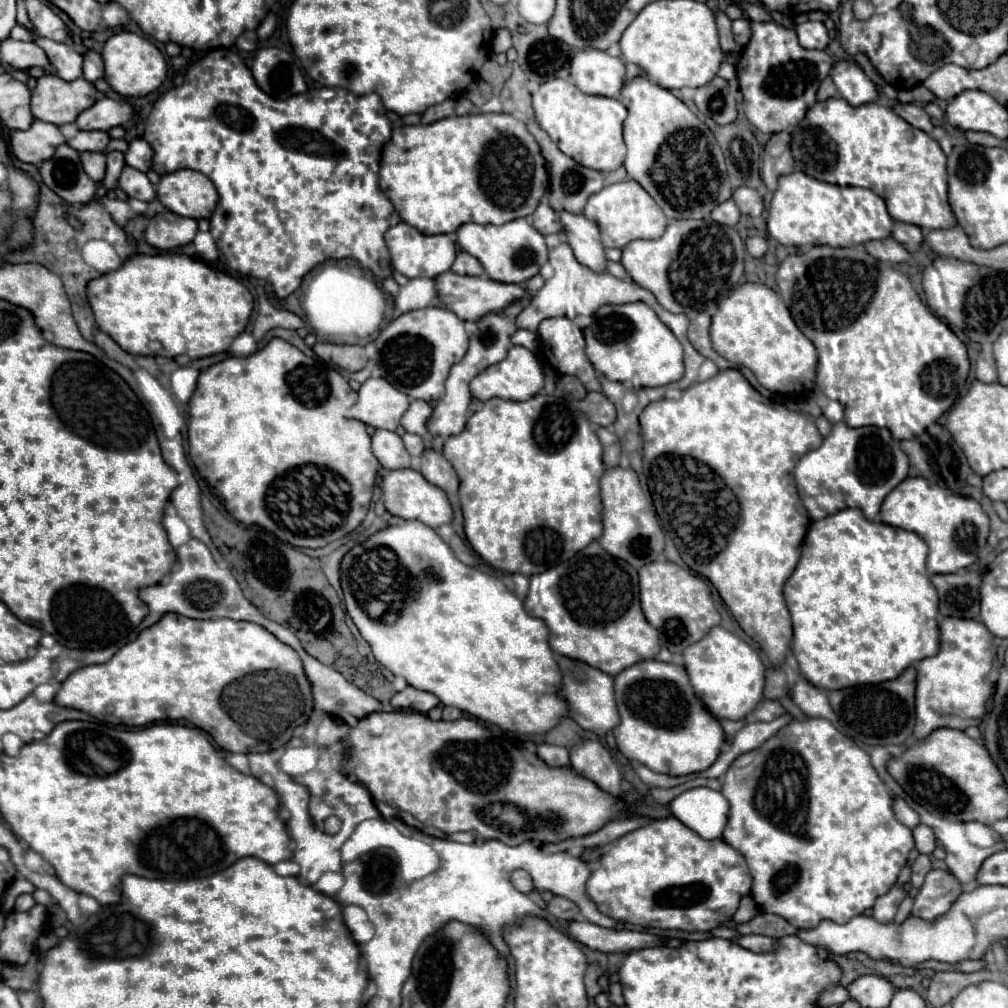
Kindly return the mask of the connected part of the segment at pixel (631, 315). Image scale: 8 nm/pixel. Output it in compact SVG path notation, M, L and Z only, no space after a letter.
M637 301L627 305L603 305L595 313L595 323L585 331L587 357L593 367L611 381L639 387L661 387L683 377L683 347L677 337L663 325L657 313Z

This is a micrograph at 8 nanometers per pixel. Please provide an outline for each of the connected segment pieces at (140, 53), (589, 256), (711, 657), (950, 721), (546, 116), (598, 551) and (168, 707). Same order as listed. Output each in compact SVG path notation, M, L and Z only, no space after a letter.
M119 31L111 35L101 51L105 61L105 81L123 97L143 97L153 93L167 77L167 63L161 51L145 37L129 31Z
M559 213L559 217L563 223L563 231L567 235L567 243L575 253L575 259L595 273L605 273L607 257L605 247L601 243L599 227L583 215Z
M723 627L711 629L703 641L691 645L691 649L683 653L683 667L687 669L695 693L717 719L739 721L763 699L765 665L761 655L749 643Z
M945 617L941 623L941 649L937 655L919 661L917 675L917 691L915 691L915 707L917 707L917 723L915 723L915 739L927 739L935 729L959 729L965 731L971 725L979 725L985 715L987 699L993 693L993 685L989 681L989 673L993 667L993 635L979 621L959 621L959 617Z
M551 79L545 81L533 95L533 111L541 129L547 131L557 147L579 165L605 175L617 171L623 165L625 145L621 129L627 117L627 109L621 101L611 97L585 95L567 79Z
M597 541L567 563L531 577L525 611L547 623L549 645L555 653L579 659L611 677L639 661L653 659L661 649L659 633L651 629L639 605L637 571L611 557Z
M167 613L163 615L155 625L147 627L145 631L139 633L139 637L127 645L123 645L107 663L99 663L99 665L87 665L87 667L81 667L77 669L75 673L71 673L67 677L67 681L61 683L61 689L57 691L55 695L55 703L61 705L61 707L67 707L67 709L77 709L77 711L83 711L95 719L101 719L101 721L109 721L113 725L127 725L127 727L145 727L149 723L155 723L155 721L179 721L179 719L185 719L187 723L207 731L215 743L225 749L225 751L231 751L231 753L255 753L255 751L269 751L269 749L277 749L281 745L285 745L295 727L303 725L309 717L309 713L313 711L313 695L311 695L311 685L303 673L303 663L299 661L299 655L289 647L289 645L283 645L275 635L267 633L267 629L263 629L261 625L255 625L255 623L247 623L247 621L231 621L231 619L207 619L207 621L201 621L201 619L189 619L189 617L179 617L175 613Z

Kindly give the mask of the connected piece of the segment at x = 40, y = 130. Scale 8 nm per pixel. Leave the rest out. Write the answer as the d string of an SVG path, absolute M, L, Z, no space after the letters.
M33 121L27 131L11 133L11 147L19 161L39 165L55 155L55 149L65 143L57 125L45 121Z

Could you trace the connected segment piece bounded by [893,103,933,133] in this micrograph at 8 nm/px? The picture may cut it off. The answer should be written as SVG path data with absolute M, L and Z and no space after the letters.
M897 103L893 107L893 111L903 117L907 123L911 123L913 127L925 131L925 133L931 133L933 129L933 123L931 123L931 117L927 115L927 111L919 105L913 105L913 103Z

